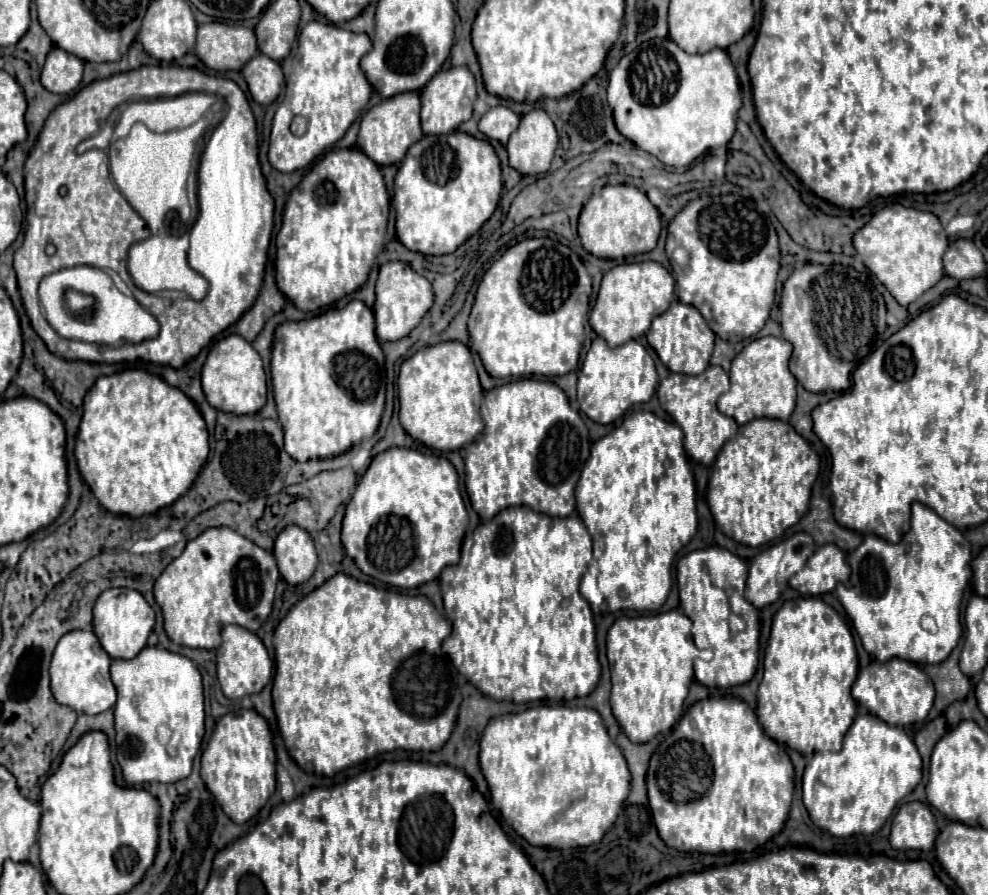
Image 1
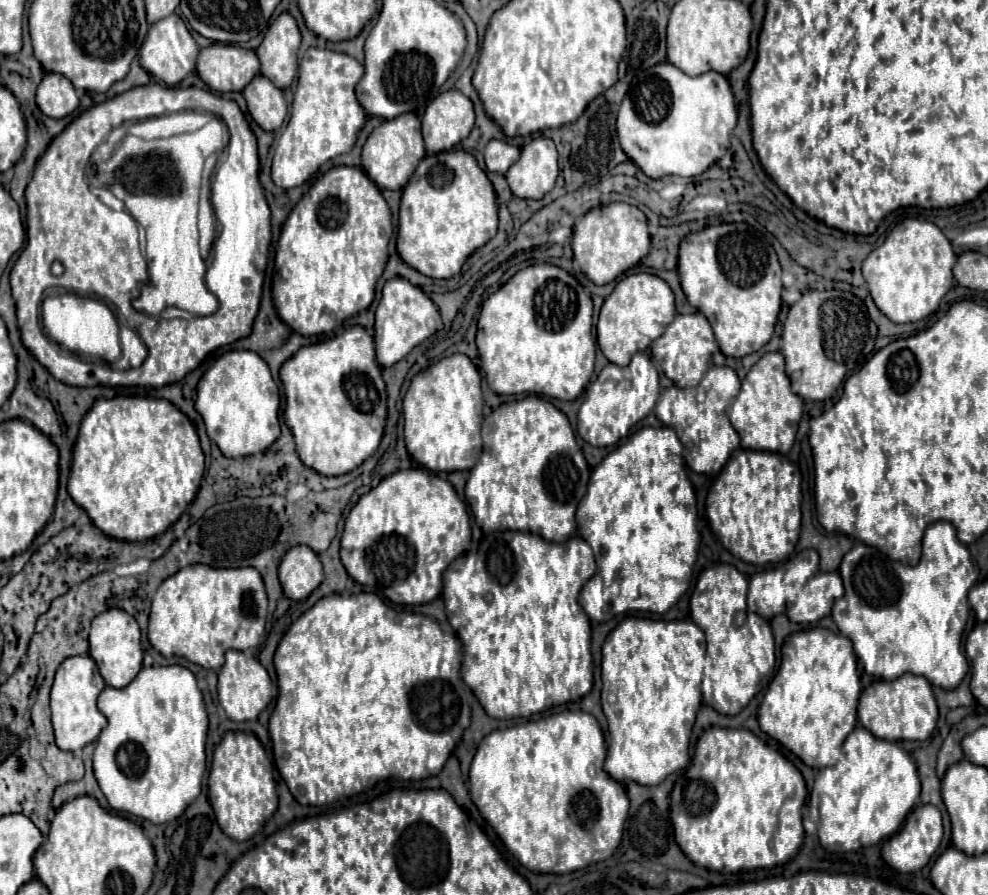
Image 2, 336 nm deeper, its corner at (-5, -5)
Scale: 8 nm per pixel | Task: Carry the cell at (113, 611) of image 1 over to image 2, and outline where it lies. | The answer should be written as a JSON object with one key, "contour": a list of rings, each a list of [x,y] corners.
{"contour":[[[109,609],[101,613],[99,617],[95,617],[95,621],[91,623],[91,631],[89,631],[89,655],[97,663],[99,673],[109,687],[121,689],[129,685],[137,677],[141,669],[141,661],[143,661],[141,631],[139,631],[137,621],[121,609]]]}

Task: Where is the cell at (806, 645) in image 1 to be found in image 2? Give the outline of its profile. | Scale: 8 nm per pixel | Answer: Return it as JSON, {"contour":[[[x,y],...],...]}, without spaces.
{"contour":[[[815,627],[809,631],[797,631],[789,635],[781,647],[779,671],[773,677],[757,711],[759,727],[769,737],[773,737],[783,747],[787,747],[791,753],[795,753],[805,765],[813,769],[835,765],[841,757],[841,745],[845,737],[857,725],[859,693],[861,693],[861,683],[857,675],[857,657],[853,653],[851,639],[821,627]]]}

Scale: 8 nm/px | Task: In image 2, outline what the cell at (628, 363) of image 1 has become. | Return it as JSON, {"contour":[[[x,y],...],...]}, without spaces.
{"contour":[[[635,353],[627,367],[605,365],[599,377],[585,389],[585,401],[579,409],[577,431],[593,447],[609,447],[627,437],[629,429],[645,419],[659,397],[659,371],[647,353]]]}

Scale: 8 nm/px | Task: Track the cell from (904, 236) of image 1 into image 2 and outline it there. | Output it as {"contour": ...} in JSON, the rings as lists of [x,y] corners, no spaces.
{"contour":[[[905,219],[893,227],[881,247],[863,261],[863,277],[877,309],[893,323],[915,323],[933,313],[945,293],[953,287],[953,265],[957,255],[949,239],[935,223]]]}

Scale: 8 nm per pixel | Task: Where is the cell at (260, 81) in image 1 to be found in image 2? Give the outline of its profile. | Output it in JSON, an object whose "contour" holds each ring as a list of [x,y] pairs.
{"contour":[[[257,75],[245,89],[243,97],[247,101],[247,111],[251,119],[263,131],[277,131],[287,117],[287,103],[281,93],[267,77]]]}

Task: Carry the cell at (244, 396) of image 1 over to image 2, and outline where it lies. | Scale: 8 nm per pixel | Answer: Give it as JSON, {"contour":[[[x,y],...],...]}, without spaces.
{"contour":[[[227,351],[205,371],[197,385],[195,409],[205,421],[207,435],[227,459],[263,453],[281,435],[279,389],[269,365],[253,351]]]}

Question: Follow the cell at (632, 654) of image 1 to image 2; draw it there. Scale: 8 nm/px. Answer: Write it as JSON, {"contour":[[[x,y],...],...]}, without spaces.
{"contour":[[[623,619],[603,643],[601,705],[608,723],[607,756],[603,771],[617,783],[629,781],[645,787],[663,783],[671,773],[689,763],[691,729],[701,707],[701,679],[705,663],[705,635],[693,621]]]}

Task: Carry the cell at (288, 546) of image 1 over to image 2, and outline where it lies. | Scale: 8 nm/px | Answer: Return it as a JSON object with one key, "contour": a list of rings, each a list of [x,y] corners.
{"contour":[[[297,545],[289,549],[279,565],[279,581],[285,597],[293,601],[307,599],[323,581],[323,567],[319,557],[307,547]]]}

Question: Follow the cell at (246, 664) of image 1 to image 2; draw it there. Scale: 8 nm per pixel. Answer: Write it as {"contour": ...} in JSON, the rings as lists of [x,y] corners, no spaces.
{"contour":[[[227,651],[225,653],[225,665],[219,671],[219,705],[227,713],[231,721],[249,721],[257,719],[257,715],[269,705],[275,695],[275,687],[265,671],[265,667],[251,655],[241,651]]]}

